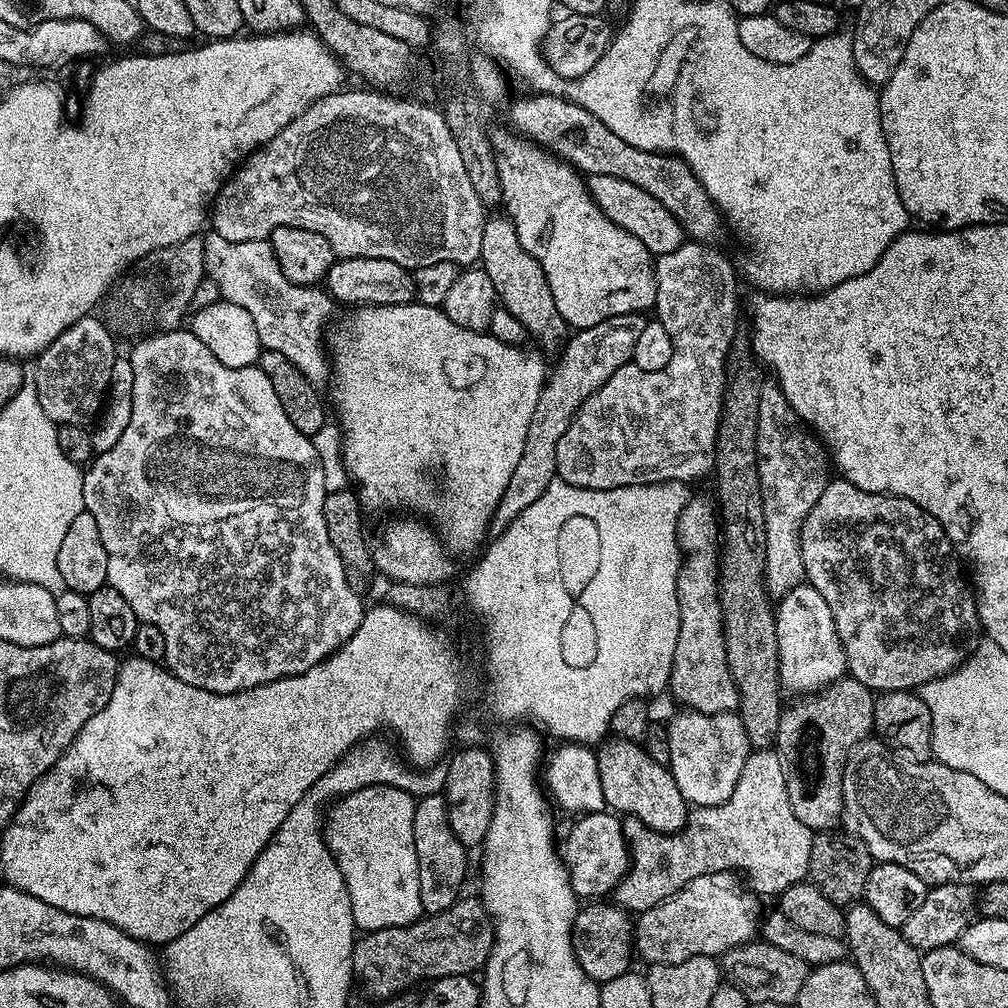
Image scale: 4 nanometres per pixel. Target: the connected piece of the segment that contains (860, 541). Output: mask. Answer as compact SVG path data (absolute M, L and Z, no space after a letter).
M843 478L829 479L826 490L822 490L822 498L818 498L818 502L814 502L814 510L810 510L810 514L806 514L806 518L802 522L800 549L804 563L804 580L811 584L814 590L818 590L818 594L822 594L822 598L826 602L826 606L830 606L836 633L846 654L847 675L851 679L862 682L862 686L872 689L873 693L907 692L919 689L920 685L939 676L945 676L948 672L953 672L955 668L960 667L971 656L976 645L980 643L982 629L976 609L976 598L965 573L964 576L960 573L962 564L957 557L956 550L953 548L946 530L942 530L940 523L929 512L922 510L922 506L918 506L913 500L907 500L901 496L889 496L887 492L867 492Z

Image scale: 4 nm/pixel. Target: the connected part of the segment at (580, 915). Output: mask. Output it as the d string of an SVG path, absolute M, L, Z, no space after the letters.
M588 902L576 913L572 927L572 945L576 960L591 980L603 982L625 975L634 960L634 920L615 903Z

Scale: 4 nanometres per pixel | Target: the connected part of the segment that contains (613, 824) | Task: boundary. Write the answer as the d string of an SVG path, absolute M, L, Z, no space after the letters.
M605 810L581 815L577 820L580 821L562 840L562 859L568 869L570 886L580 898L602 898L606 892L615 893L630 863L628 840L624 837L621 817Z

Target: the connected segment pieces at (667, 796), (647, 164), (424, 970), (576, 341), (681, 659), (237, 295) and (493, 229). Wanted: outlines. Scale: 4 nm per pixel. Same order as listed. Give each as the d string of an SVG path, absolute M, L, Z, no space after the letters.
M608 738L595 749L595 753L604 802L613 813L640 820L656 832L671 834L684 827L690 805L682 790L678 790L678 782L674 782L671 771L665 765L654 762L647 748L635 740Z
M528 94L525 100L516 100L509 106L508 120L516 127L513 129L519 135L547 148L553 156L559 156L561 160L565 160L585 177L609 176L634 182L634 186L638 186L642 190L646 190L646 194L658 198L666 206L666 210L670 210L670 214L674 214L674 218L680 220L680 225L693 241L716 242L716 239L723 234L724 228L726 232L726 224L721 217L719 208L710 198L710 194L706 194L702 182L698 182L694 170L690 170L690 166L685 160L667 152L638 150L638 146L630 146L630 142L622 142L622 138L618 138L618 134L614 134L614 130L607 128L602 121L594 118L594 114L590 114L581 104L574 103L572 99L565 98L560 94Z
M461 898L441 912L425 915L414 924L403 926L385 926L376 932L361 935L352 948L352 970L357 981L364 983L364 988L376 1002L388 1000L409 991L420 979L431 982L442 976L471 977L487 965L488 955L496 937L492 927L492 917L484 909L484 901L479 898L467 900Z
M631 312L606 318L606 322L581 328L567 337L559 353L561 356L556 369L547 373L544 387L538 394L538 406L534 406L534 418L530 418L530 430L526 433L526 447L522 450L522 459L514 469L514 478L510 478L510 486L506 486L506 494L496 507L491 523L493 529L502 530L510 522L514 522L514 518L518 518L518 514L522 514L522 510L526 510L530 502L538 502L550 482L557 479L558 442L562 442L566 426L570 426L582 402L586 402L586 398L590 398L594 390L601 388L610 374L614 374L614 370L631 361L634 342L638 342L638 334L642 334L645 323L643 315Z
M689 500L678 518L678 542L682 553L678 574L680 629L668 688L684 703L681 705L685 709L713 716L718 712L736 712L740 707L740 695L726 662L724 611L720 609L722 525L717 505L709 500Z
M209 233L204 241L204 268L207 279L217 283L221 299L234 302L249 311L258 331L261 347L268 351L284 353L294 366L298 366L308 381L320 386L331 375L331 363L324 350L324 326L332 314L334 301L325 289L315 285L301 285L290 282L278 264L272 243L269 239L252 239L250 242L230 242L216 233Z
M489 215L485 219L479 263L490 282L494 282L496 299L502 307L522 322L525 333L533 336L545 353L555 353L565 343L569 325L565 324L562 314L558 314L558 306L554 306L554 294L550 294L550 282L546 282L542 266L524 249L522 242L518 242L518 230L507 215Z

